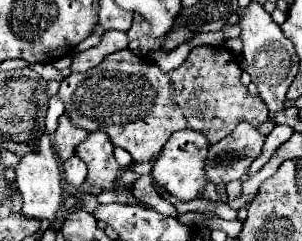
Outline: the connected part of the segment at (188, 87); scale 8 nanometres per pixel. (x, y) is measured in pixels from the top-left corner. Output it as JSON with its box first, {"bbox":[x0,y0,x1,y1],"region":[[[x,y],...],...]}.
{"bbox":[59,45,267,163],"region":[[[223,45],[191,49],[185,63],[169,73],[163,73],[153,61],[135,57],[129,49],[123,49],[107,55],[97,67],[85,73],[65,77],[59,97],[73,125],[79,125],[87,133],[105,131],[115,147],[129,151],[135,163],[145,163],[179,129],[199,131],[213,145],[243,121],[255,127],[267,121],[267,105],[263,105],[261,97],[251,97],[239,79],[241,67],[235,55]]]}

